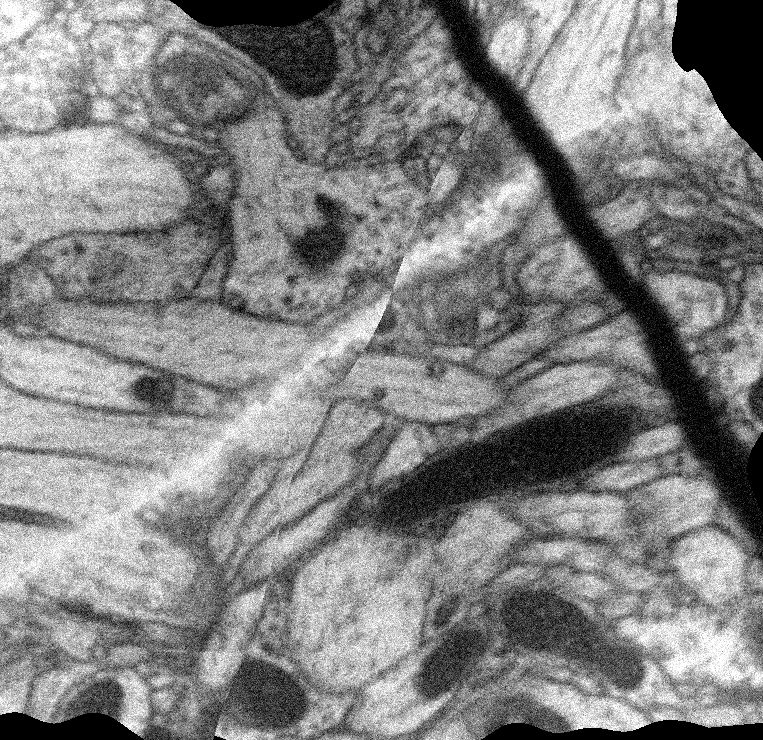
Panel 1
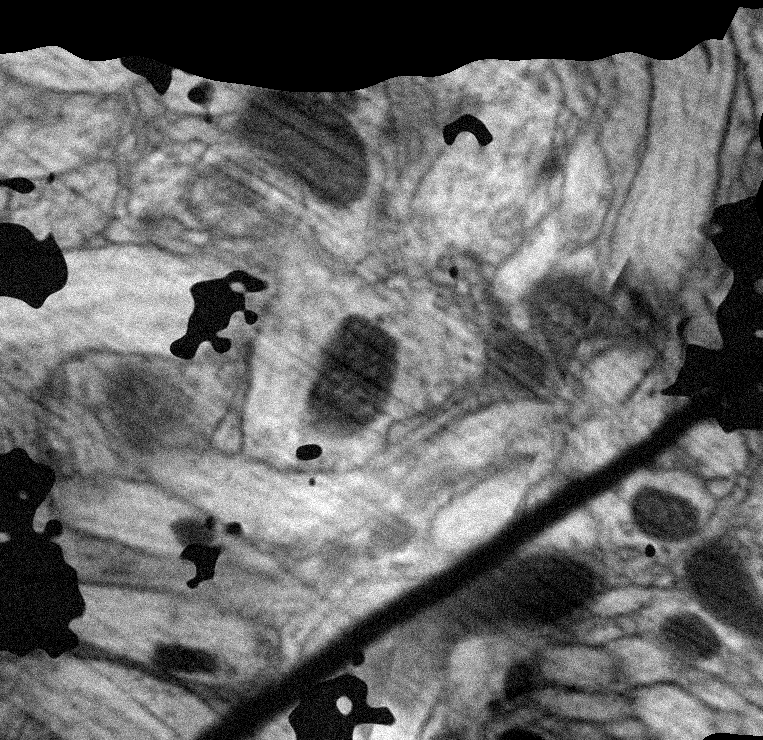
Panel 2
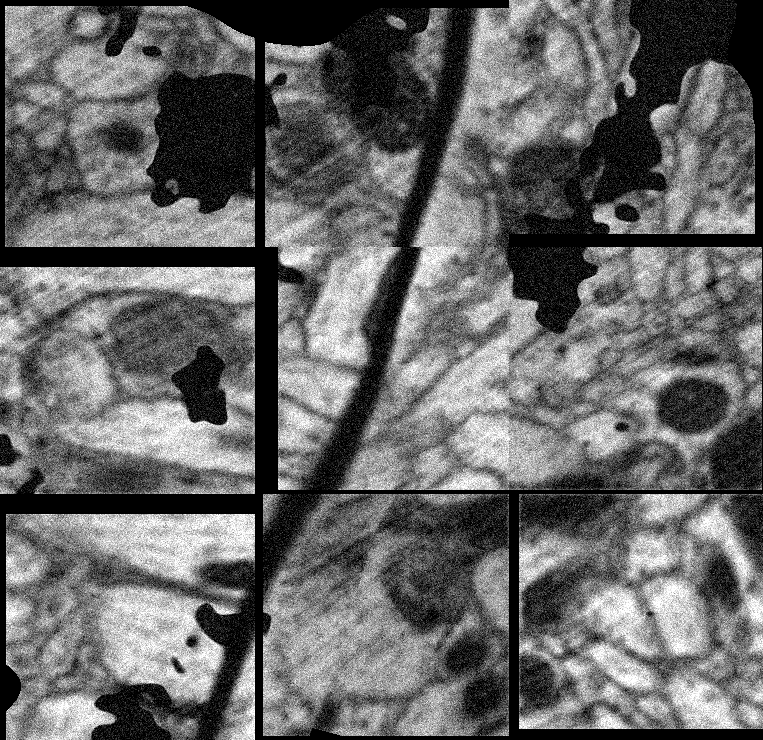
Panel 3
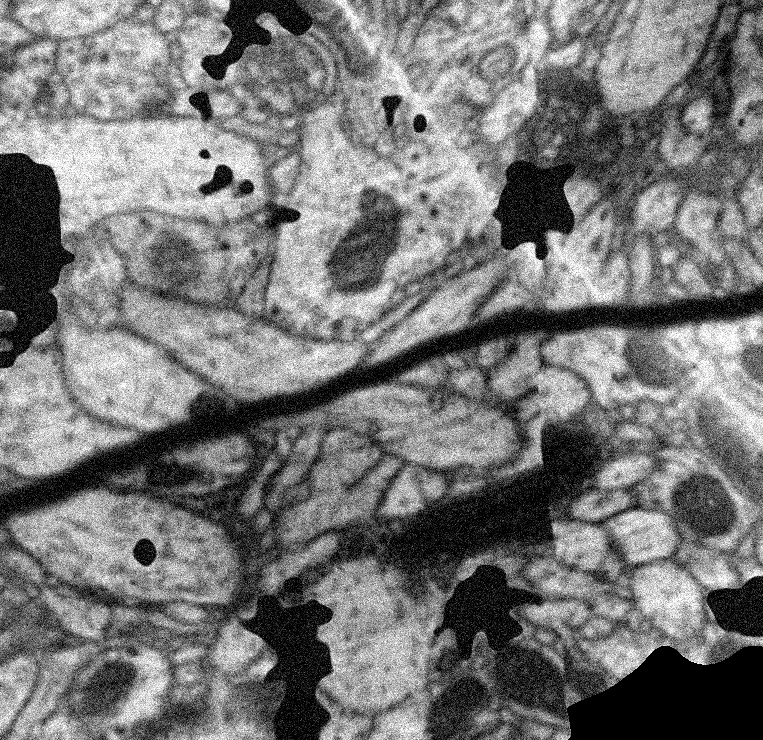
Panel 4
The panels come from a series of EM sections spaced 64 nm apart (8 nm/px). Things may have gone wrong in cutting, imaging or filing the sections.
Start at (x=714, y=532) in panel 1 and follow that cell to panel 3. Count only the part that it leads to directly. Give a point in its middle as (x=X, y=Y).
(x=704, y=710)

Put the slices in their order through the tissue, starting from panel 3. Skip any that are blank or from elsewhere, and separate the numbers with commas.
3, 2, 4, 1

